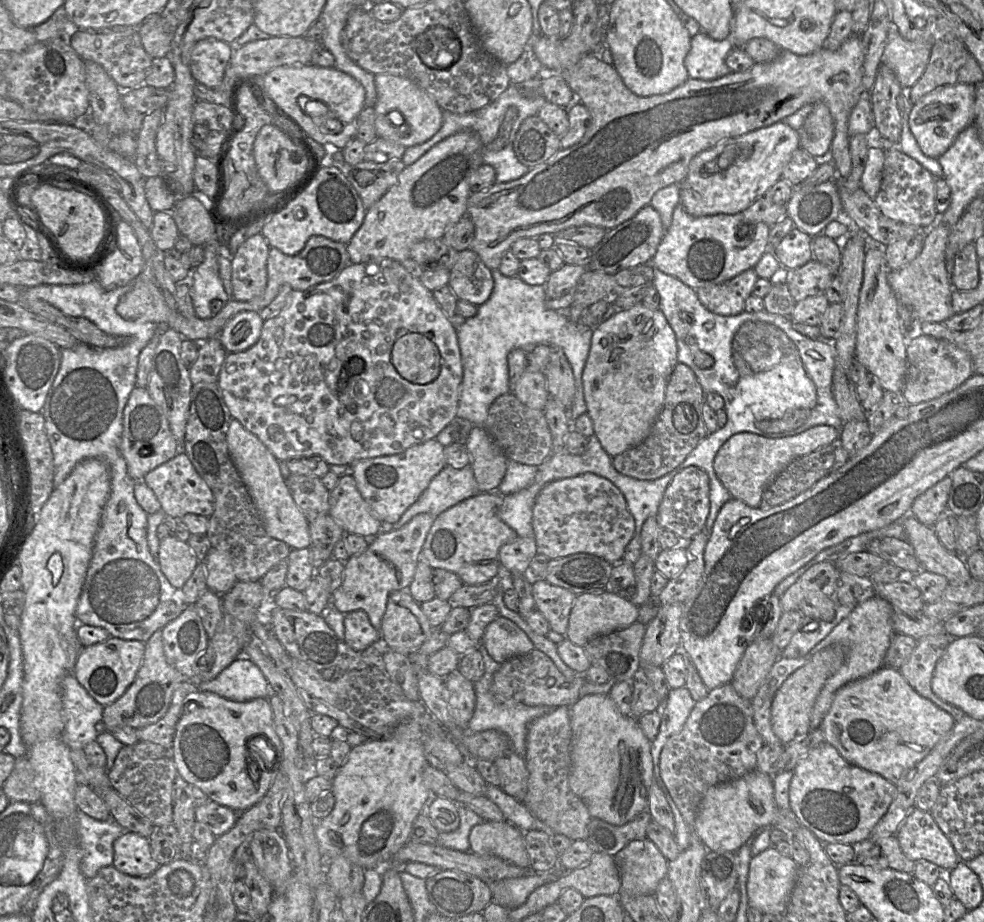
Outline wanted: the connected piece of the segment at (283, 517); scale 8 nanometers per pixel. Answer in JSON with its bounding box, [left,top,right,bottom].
[227,418,310,549]

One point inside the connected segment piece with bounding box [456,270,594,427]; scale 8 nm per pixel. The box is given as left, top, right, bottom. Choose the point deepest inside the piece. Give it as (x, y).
(515, 316)

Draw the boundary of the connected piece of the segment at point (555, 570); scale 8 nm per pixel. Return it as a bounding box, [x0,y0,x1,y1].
[545,553,614,595]

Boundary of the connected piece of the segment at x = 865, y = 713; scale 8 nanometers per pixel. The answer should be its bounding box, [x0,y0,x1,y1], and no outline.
[820,665,955,784]

